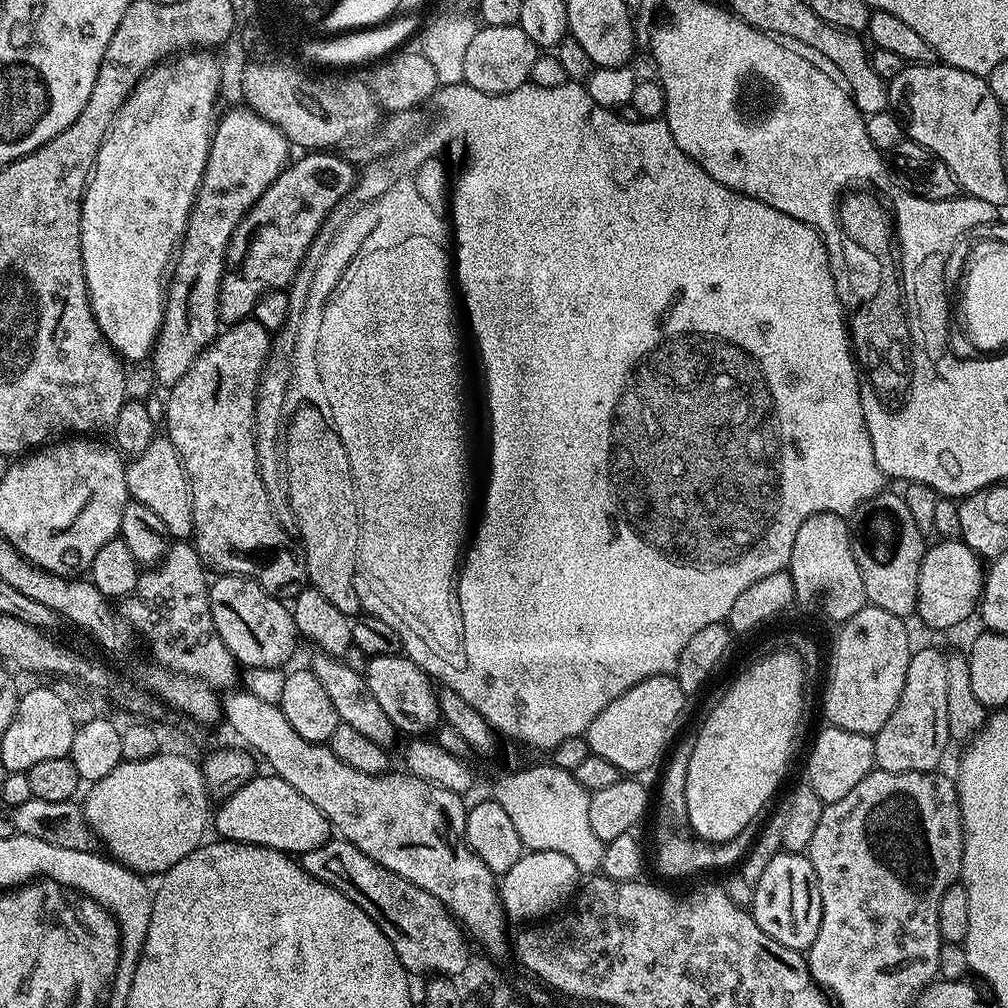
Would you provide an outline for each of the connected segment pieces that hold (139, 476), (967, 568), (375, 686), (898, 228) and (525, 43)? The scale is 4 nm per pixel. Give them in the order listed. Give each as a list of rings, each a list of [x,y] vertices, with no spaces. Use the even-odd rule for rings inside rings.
[[[157,434],[150,446],[146,446],[145,453],[127,461],[124,473],[129,497],[158,514],[158,518],[166,522],[166,530],[173,541],[187,541],[192,536],[190,477],[184,473],[184,464],[170,437]]]
[[[944,540],[925,551],[918,570],[918,598],[915,615],[928,628],[956,628],[963,620],[973,619],[980,594],[984,589],[986,568],[981,557],[976,555],[963,540]]]
[[[397,654],[371,657],[362,675],[368,681],[370,694],[374,694],[374,702],[382,706],[386,718],[390,718],[397,733],[428,732],[435,724],[441,723],[440,707],[436,701],[437,691],[432,688],[428,673],[423,672],[407,656]]]
[[[907,190],[901,193],[901,196],[890,204],[890,208],[894,213],[896,243],[906,250],[906,260],[939,260],[942,253],[955,253],[956,243],[967,232],[975,233],[978,226],[995,224],[998,220],[998,209],[992,203],[967,194],[958,195],[953,200],[927,200],[914,196]]]
[[[519,26],[477,27],[470,47],[466,49],[466,59],[462,74],[464,83],[474,90],[485,92],[487,96],[502,96],[522,88],[530,81],[530,69],[538,55],[538,49]]]

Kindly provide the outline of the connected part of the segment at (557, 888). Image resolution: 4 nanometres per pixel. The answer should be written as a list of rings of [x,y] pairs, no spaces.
[[[558,850],[525,851],[524,855],[518,858],[518,862],[514,862],[514,866],[510,866],[510,870],[506,870],[506,874],[498,880],[504,915],[509,921],[543,921],[559,913],[577,895],[581,880],[582,874],[578,866],[574,866],[574,862],[566,858],[566,854],[558,854]]]

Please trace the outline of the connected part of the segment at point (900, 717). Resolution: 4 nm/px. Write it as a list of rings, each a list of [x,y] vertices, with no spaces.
[[[917,647],[912,653],[906,682],[902,686],[902,694],[898,698],[898,706],[894,706],[894,714],[886,718],[886,726],[878,730],[874,737],[876,745],[875,767],[881,772],[930,772],[939,769],[940,759],[944,751],[950,747],[948,727],[946,726],[946,674],[948,673],[948,656],[936,648]]]

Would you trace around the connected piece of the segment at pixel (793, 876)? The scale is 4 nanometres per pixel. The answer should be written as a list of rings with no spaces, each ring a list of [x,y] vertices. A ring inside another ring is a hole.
[[[777,852],[774,858],[770,858],[770,866],[762,870],[762,878],[753,890],[753,902],[750,907],[752,917],[762,926],[774,942],[782,942],[782,946],[793,948],[796,952],[803,953],[818,938],[818,926],[822,926],[822,894],[818,890],[818,878],[814,874],[814,866],[809,862],[807,855],[798,852]]]

